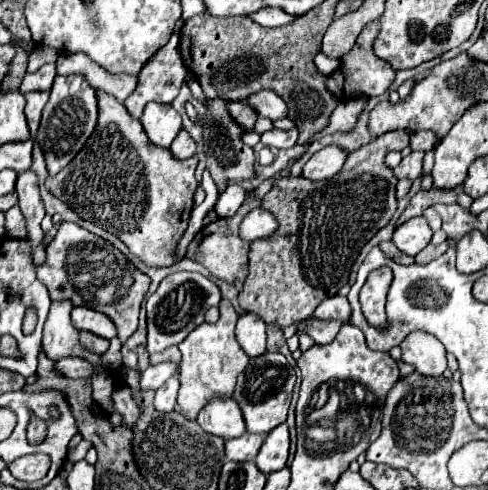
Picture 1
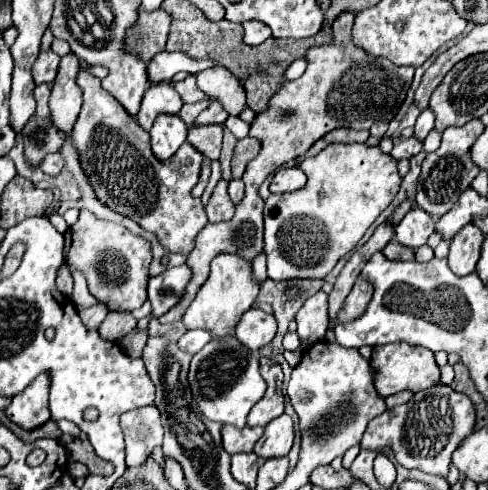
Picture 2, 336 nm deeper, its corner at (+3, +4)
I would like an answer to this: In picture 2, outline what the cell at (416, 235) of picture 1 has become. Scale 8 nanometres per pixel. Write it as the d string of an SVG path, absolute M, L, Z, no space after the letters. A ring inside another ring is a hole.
M413 208L405 214L405 218L395 228L395 238L397 238L397 242L401 242L409 248L419 248L433 234L433 226L435 226L435 222L425 210Z

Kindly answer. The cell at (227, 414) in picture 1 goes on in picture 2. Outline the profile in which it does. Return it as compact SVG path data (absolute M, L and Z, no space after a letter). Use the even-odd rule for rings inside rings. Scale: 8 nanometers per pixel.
M235 336L211 340L211 344L193 356L189 368L189 386L195 402L209 420L231 424L235 428L245 426L249 410L263 398L263 392L267 388L265 380L259 374L259 354L239 344Z

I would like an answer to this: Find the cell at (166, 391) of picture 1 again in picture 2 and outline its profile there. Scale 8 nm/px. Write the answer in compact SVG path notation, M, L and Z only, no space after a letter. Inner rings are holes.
M155 406L125 412L121 416L121 430L125 434L125 462L129 468L145 464L153 448L163 442L163 426Z

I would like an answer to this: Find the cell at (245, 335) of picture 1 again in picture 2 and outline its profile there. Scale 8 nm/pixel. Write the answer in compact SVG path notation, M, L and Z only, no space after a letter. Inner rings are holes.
M249 308L249 312L237 324L237 340L249 350L259 350L275 338L277 322L273 314L265 314L259 308Z

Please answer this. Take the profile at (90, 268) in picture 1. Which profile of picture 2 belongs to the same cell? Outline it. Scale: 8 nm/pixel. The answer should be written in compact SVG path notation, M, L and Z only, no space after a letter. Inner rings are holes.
M81 210L77 224L65 232L65 260L77 266L89 284L89 292L111 310L131 312L147 300L147 280L151 264L151 244L131 234L123 224L107 222Z

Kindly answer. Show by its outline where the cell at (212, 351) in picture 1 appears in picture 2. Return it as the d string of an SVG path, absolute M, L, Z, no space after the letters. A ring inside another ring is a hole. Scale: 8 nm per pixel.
M219 254L211 262L211 274L205 280L203 288L197 292L195 300L183 314L183 324L187 326L187 330L193 330L193 328L211 330L215 338L231 336L233 334L231 330L237 326L243 312L251 308L257 294L259 294L259 282L253 278L251 264L237 254Z

